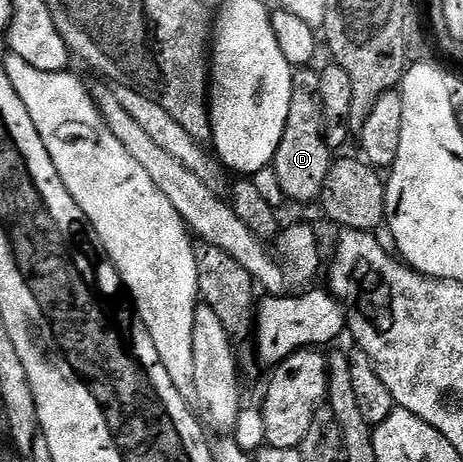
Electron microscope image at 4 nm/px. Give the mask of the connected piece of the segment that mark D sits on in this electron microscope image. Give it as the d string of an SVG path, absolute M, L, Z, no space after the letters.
M312 66L298 67L291 81L291 107L287 109L287 125L279 141L279 149L271 164L277 187L297 203L320 200L321 190L329 172L331 148L325 139L327 100L321 93L321 77Z

